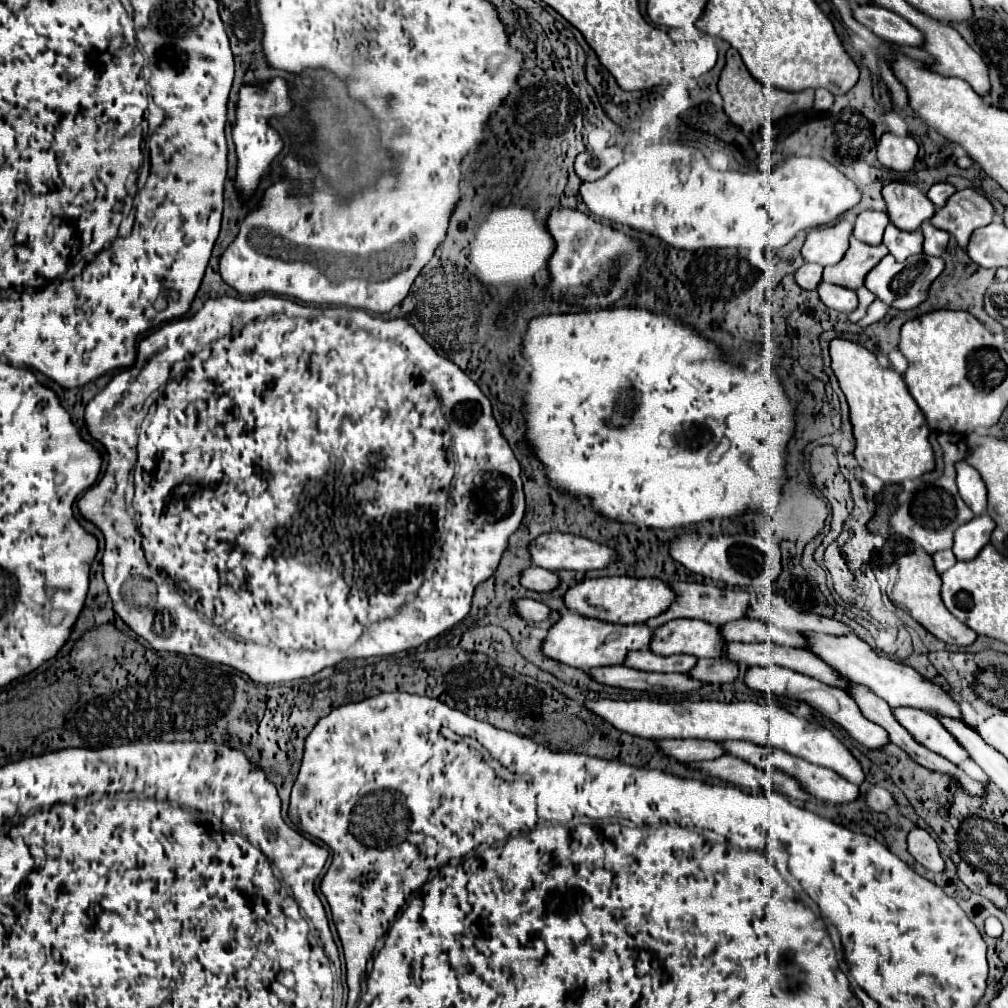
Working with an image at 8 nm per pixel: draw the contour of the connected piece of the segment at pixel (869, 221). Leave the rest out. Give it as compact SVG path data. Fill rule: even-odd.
M862 211L854 223L854 237L864 243L878 245L888 223L890 219L886 211Z

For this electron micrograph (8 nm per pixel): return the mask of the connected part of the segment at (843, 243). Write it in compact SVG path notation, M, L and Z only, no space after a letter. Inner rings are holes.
M842 219L824 229L812 229L802 247L802 257L806 263L818 263L822 267L836 265L846 249L852 235L852 223Z

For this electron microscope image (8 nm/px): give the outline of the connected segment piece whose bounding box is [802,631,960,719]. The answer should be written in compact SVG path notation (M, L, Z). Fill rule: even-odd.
M808 631L808 633L802 633L802 637L808 643L806 651L818 655L818 659L822 659L824 663L830 663L830 667L834 667L838 673L842 673L850 681L870 687L870 691L882 697L892 709L894 707L918 707L926 713L942 713L942 715L960 719L958 703L954 703L938 685L926 681L912 667L876 653L870 645L866 645L856 635L818 635L818 633Z

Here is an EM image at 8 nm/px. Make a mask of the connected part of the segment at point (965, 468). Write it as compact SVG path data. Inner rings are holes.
M964 461L956 463L956 471L958 471L958 491L964 503L974 511L974 515L982 515L982 511L986 509L986 485L980 473Z

